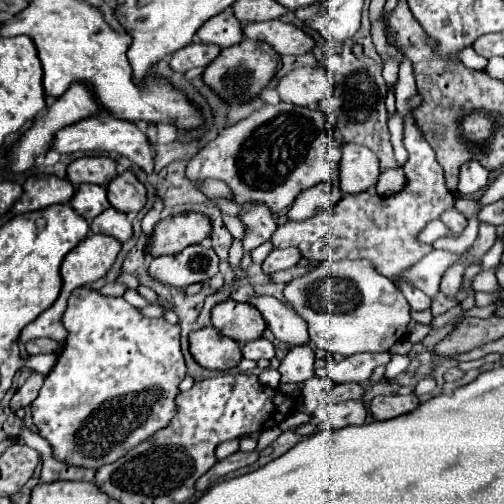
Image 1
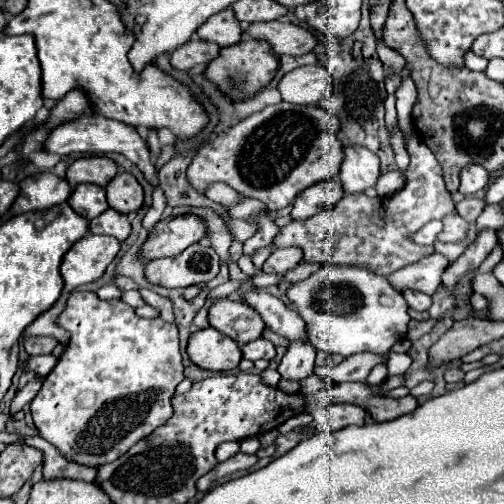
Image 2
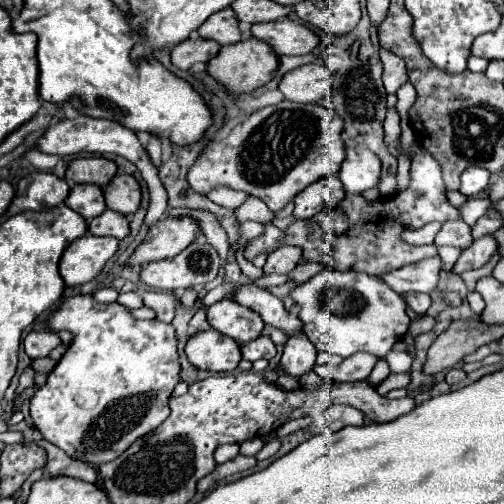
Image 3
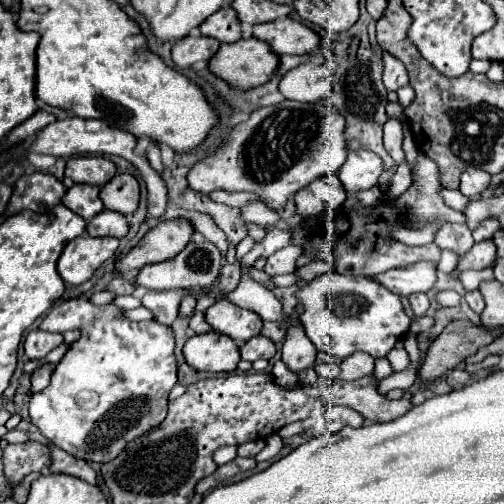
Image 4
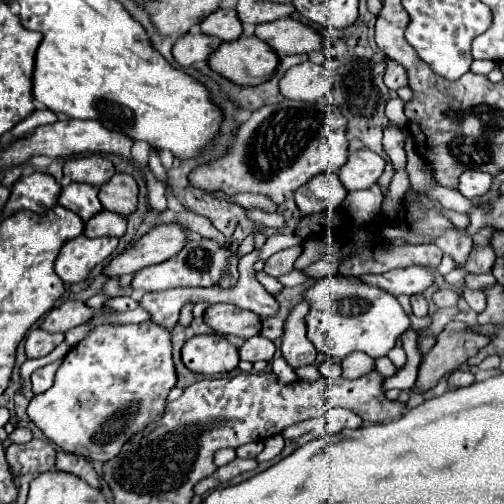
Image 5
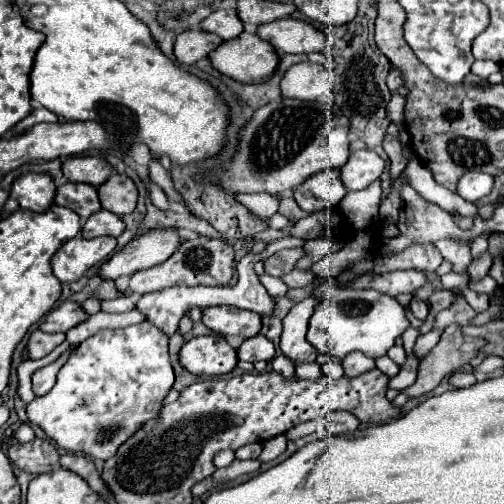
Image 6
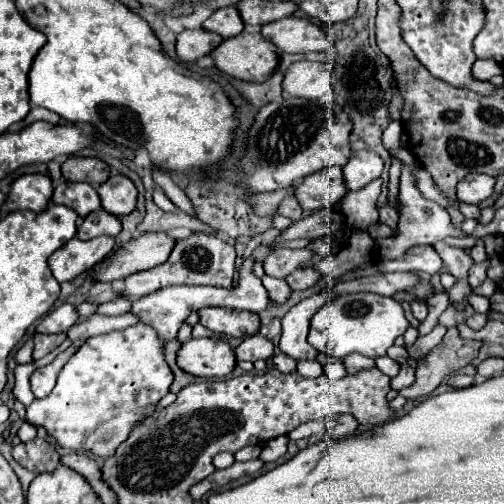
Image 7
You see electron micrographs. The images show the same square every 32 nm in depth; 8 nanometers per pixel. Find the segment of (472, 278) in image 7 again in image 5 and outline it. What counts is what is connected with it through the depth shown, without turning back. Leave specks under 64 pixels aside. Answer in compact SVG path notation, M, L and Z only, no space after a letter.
M490 244L486 246L480 246L480 248L474 248L468 256L468 260L464 262L464 270L490 270L494 266L494 260L496 260L496 254L494 254L494 248Z

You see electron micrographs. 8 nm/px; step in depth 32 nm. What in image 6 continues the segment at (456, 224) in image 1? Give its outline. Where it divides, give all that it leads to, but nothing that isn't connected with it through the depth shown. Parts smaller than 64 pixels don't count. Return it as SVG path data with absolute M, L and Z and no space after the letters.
M448 236L448 238L438 240L436 248L442 252L442 256L446 260L452 262L452 266L454 266L452 270L454 272L464 272L468 268L470 260L472 260L472 256L470 256L470 244L464 242L464 240Z

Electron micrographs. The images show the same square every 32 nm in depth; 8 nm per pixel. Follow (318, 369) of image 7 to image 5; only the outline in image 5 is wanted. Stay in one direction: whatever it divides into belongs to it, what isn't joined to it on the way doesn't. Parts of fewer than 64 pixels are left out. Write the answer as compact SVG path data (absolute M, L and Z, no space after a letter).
M308 366L308 368L300 368L300 370L296 370L296 374L298 374L298 378L300 380L304 380L304 382L316 382L318 378L320 378L320 372L318 372L318 366Z

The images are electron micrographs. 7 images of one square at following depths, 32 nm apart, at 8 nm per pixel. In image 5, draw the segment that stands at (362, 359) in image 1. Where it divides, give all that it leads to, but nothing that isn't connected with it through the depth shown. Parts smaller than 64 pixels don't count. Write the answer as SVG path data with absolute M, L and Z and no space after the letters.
M352 352L350 356L346 356L342 360L340 366L342 366L342 378L354 380L354 378L370 374L374 370L374 358L370 358L364 352Z

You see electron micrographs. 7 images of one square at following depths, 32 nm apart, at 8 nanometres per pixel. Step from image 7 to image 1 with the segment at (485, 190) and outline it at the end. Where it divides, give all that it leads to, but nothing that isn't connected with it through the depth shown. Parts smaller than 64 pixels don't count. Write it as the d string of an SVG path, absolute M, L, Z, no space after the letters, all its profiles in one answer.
M468 160L464 162L464 166L460 166L460 174L458 174L460 194L474 194L482 190L486 184L488 184L488 170L480 162Z

